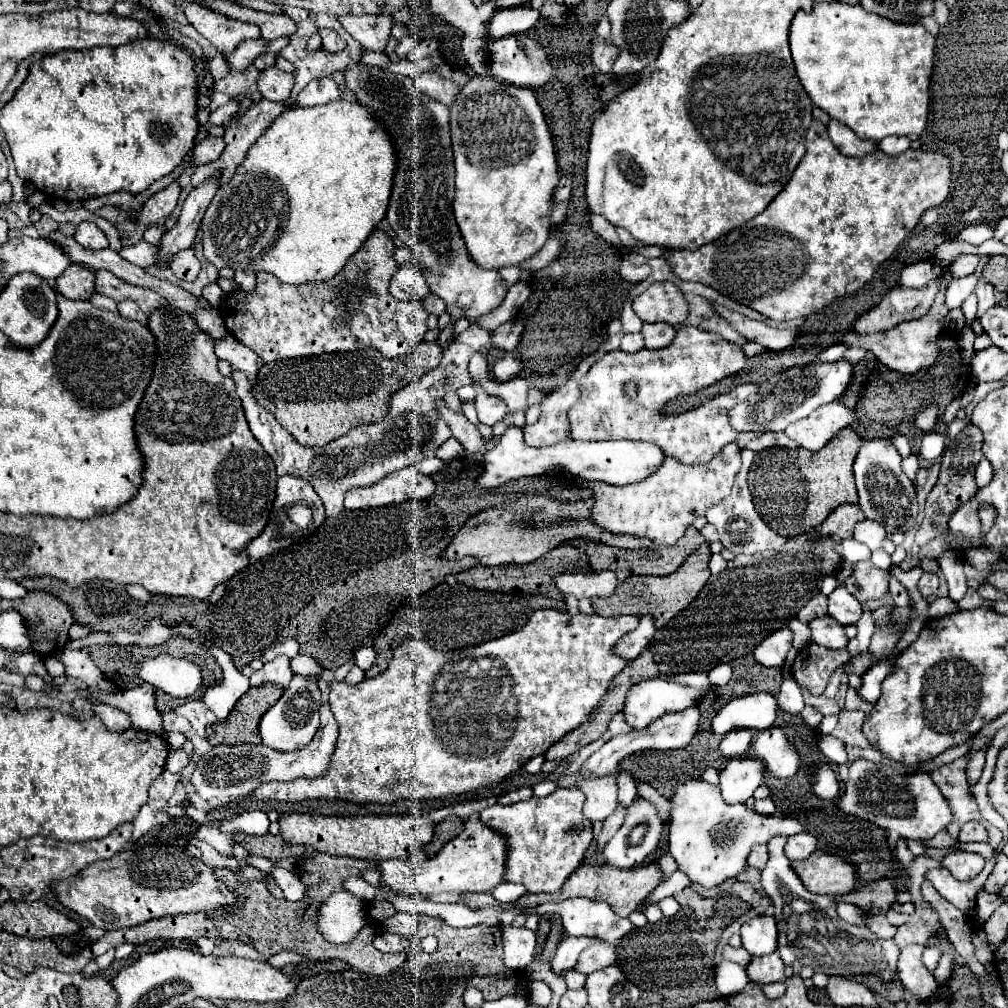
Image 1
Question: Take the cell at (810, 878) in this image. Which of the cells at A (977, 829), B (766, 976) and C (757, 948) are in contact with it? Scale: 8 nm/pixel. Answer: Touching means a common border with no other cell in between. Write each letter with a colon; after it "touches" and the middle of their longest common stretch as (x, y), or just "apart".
A: apart
B: apart
C: apart

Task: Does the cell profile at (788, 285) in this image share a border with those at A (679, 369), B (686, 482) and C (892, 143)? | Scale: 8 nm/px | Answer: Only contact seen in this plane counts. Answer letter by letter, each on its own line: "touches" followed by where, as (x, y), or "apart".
A: apart
B: apart
C: touches (891, 154)

